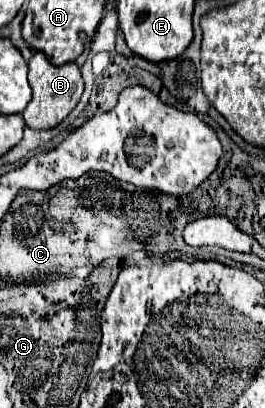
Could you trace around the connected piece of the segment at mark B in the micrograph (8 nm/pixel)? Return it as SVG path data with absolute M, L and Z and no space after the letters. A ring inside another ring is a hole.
M34 53L32 59L28 61L28 81L34 91L32 101L26 105L22 111L24 121L30 129L52 129L56 127L62 119L70 115L70 111L78 105L82 97L82 75L76 63L66 63L66 65L52 65L44 53Z

